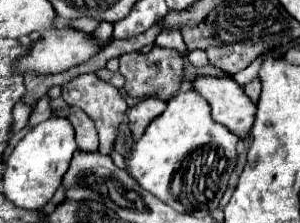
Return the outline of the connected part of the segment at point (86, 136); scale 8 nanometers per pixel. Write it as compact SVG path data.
M70 107L66 113L56 113L56 115L68 117L70 123L74 125L78 149L82 149L82 151L92 151L92 153L98 151L98 133L96 133L94 121L92 121L84 111L80 111L78 107Z

